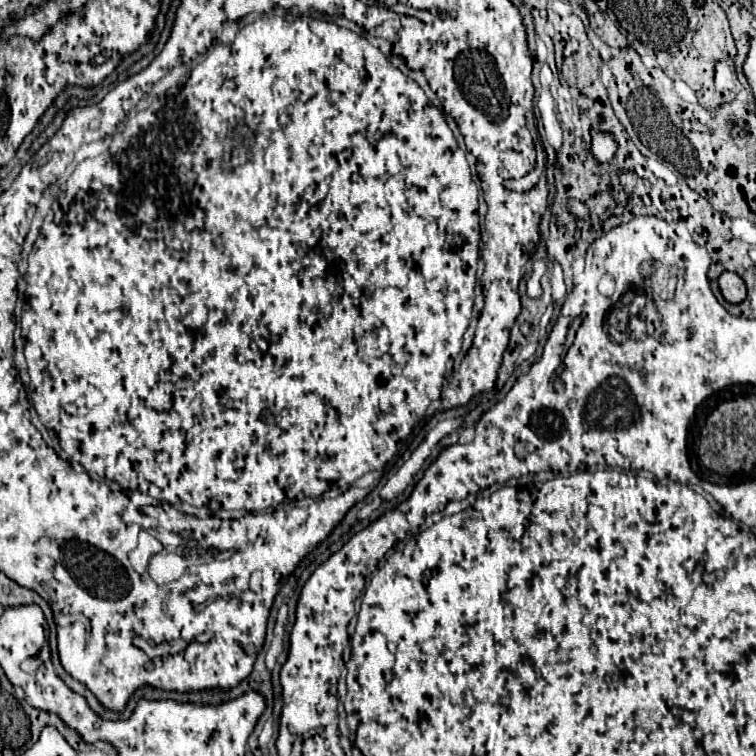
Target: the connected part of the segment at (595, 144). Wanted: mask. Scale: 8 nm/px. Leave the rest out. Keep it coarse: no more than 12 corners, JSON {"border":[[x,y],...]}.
{"border":[[592,131],[592,155],[606,163],[616,153],[612,135]]}

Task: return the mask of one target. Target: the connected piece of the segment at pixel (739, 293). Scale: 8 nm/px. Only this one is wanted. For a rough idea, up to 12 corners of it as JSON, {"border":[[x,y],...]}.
{"border":[[722,273],[718,285],[728,303],[746,299],[746,285],[736,273]]}

